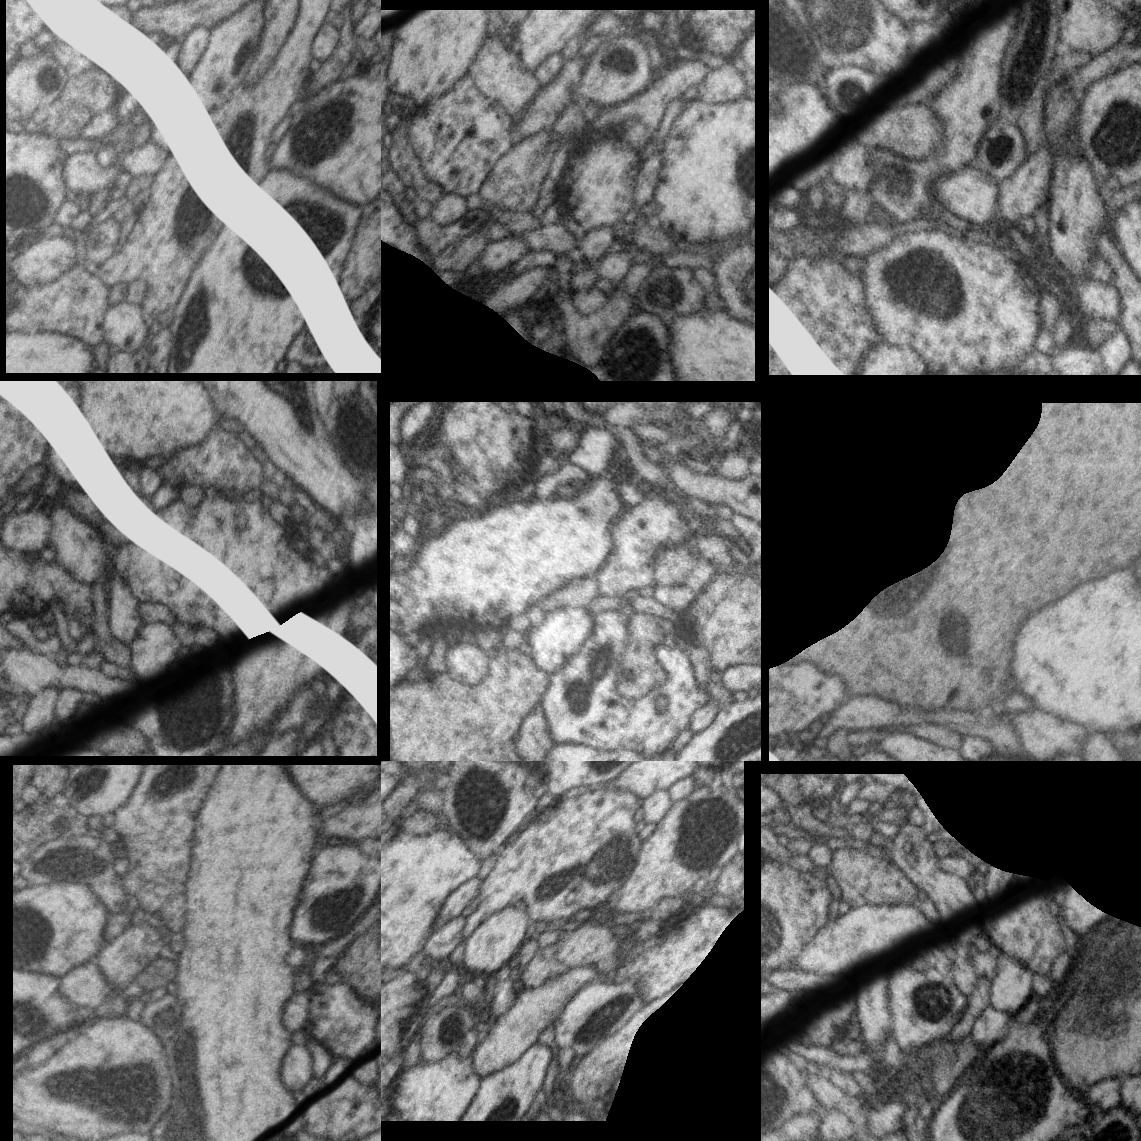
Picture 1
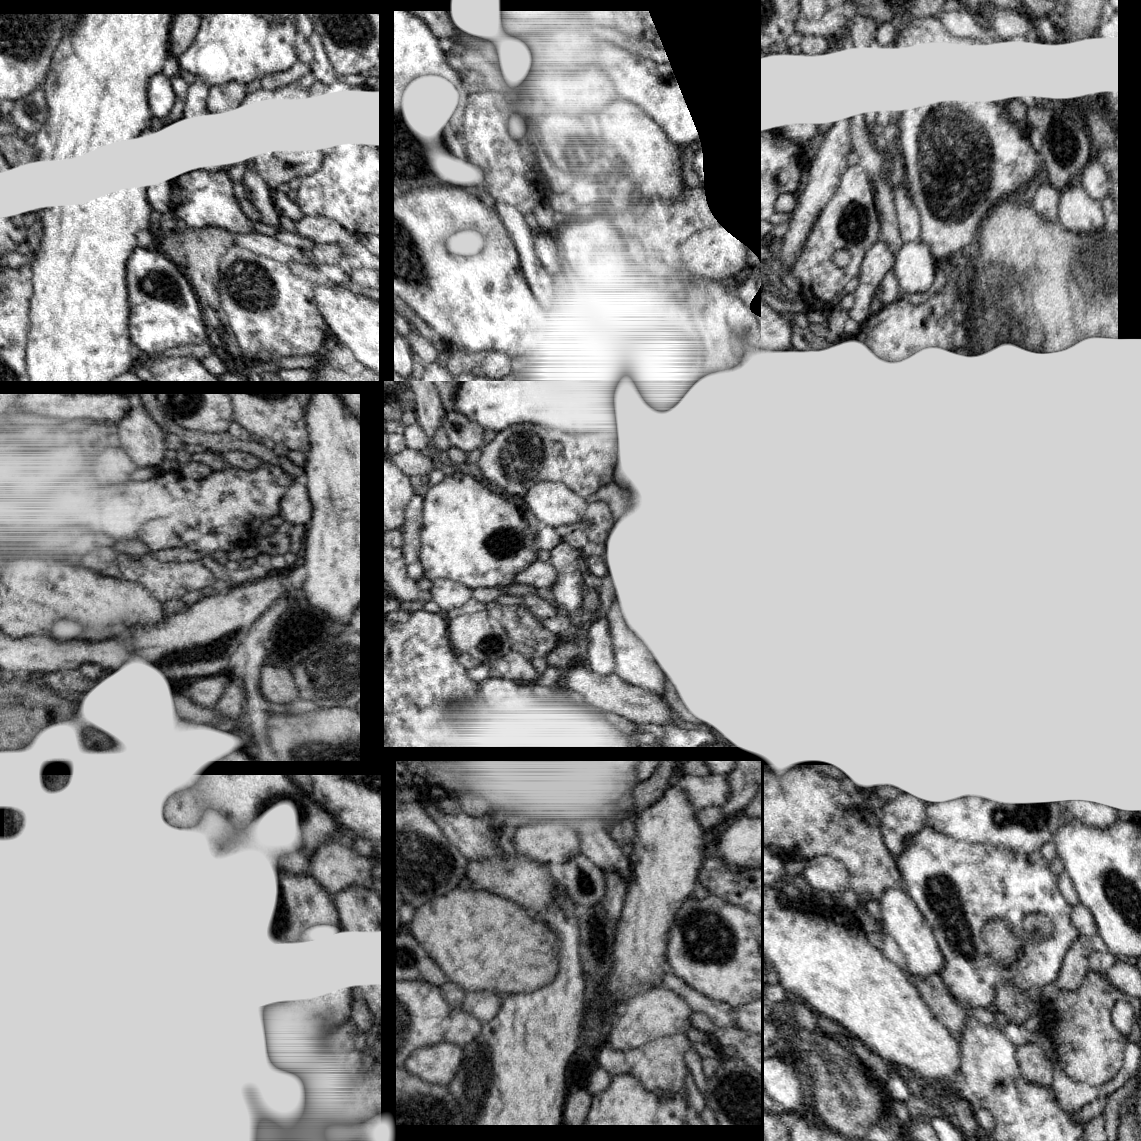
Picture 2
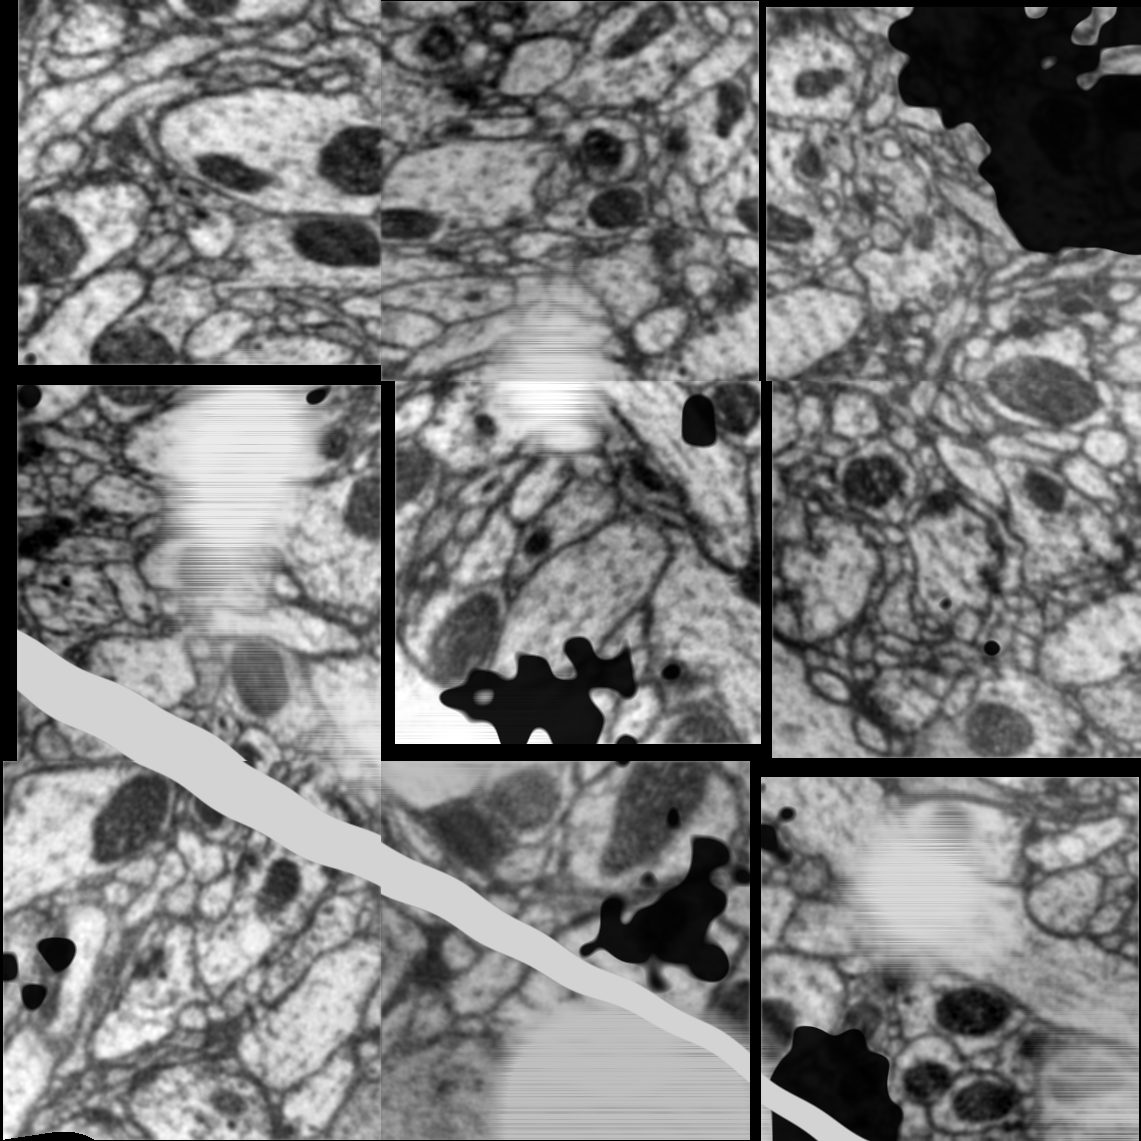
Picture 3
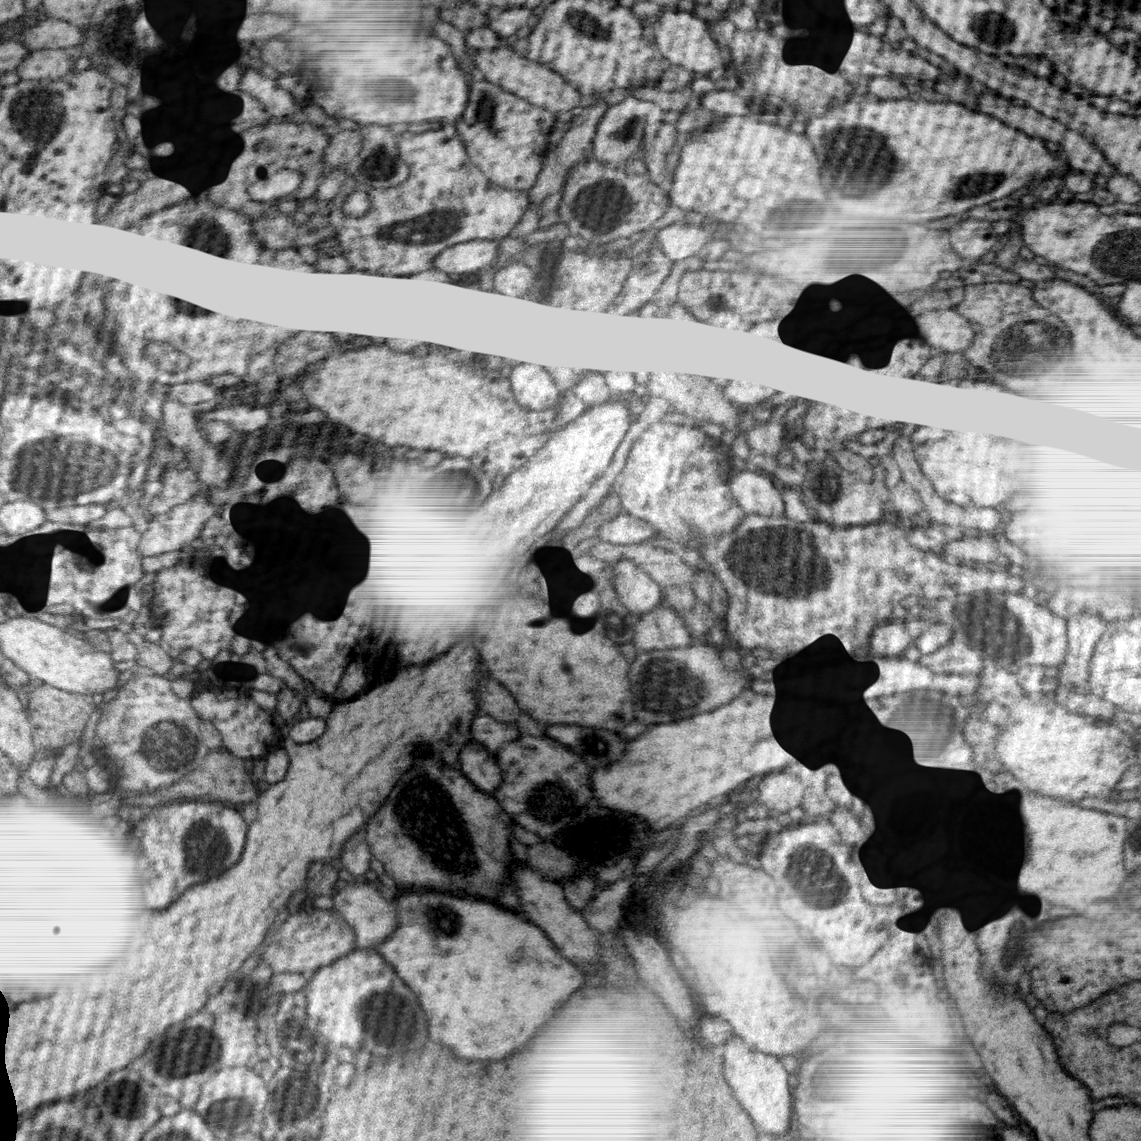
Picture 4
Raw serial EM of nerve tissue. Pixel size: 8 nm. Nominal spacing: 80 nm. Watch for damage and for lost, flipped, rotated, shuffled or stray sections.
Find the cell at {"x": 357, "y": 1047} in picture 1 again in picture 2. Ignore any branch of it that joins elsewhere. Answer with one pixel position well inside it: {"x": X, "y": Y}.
{"x": 202, "y": 197}

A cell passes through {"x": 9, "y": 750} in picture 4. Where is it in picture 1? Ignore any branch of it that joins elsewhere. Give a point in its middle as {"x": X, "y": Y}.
{"x": 914, "y": 857}

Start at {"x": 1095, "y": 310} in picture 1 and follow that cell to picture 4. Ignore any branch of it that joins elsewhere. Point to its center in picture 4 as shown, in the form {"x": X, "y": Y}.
{"x": 591, "y": 389}

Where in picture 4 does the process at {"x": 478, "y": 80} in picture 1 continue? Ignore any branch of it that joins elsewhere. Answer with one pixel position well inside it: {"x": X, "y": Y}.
{"x": 1084, "y": 632}

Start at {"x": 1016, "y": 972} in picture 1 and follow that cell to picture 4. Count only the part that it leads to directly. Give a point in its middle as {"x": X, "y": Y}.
{"x": 18, "y": 517}

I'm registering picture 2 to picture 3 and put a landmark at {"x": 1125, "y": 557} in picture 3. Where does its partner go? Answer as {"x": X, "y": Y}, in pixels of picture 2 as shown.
{"x": 820, "y": 317}

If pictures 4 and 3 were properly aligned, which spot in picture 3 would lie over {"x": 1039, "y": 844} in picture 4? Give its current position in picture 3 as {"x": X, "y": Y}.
{"x": 94, "y": 812}

